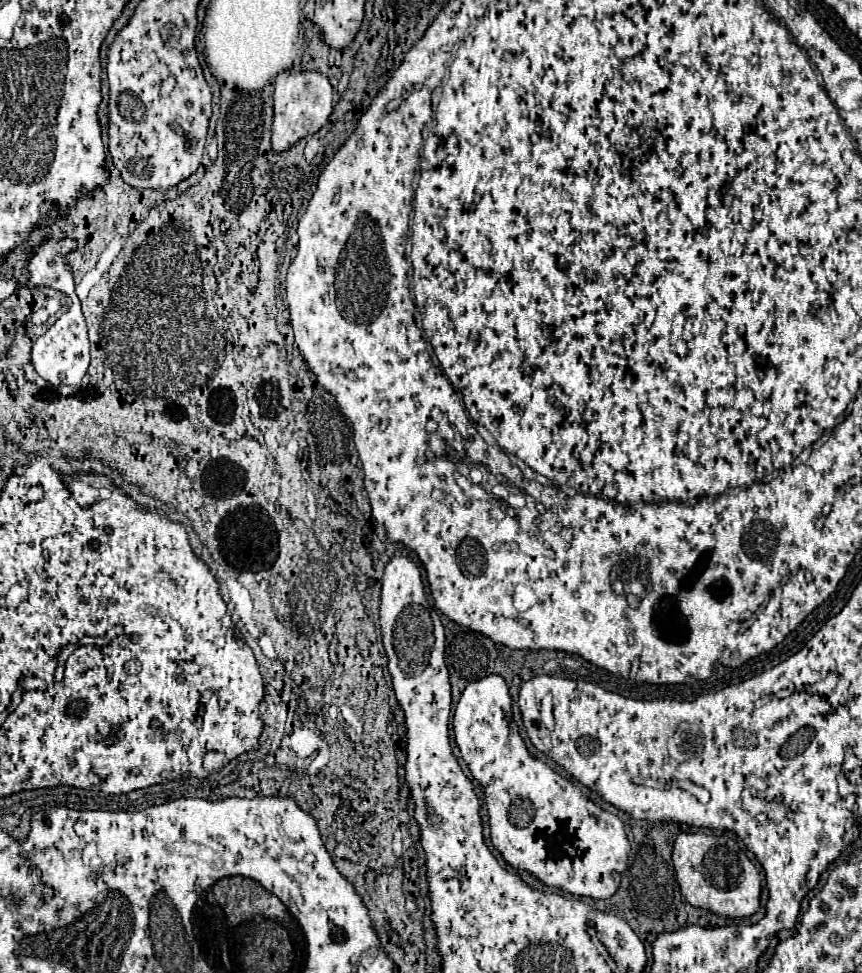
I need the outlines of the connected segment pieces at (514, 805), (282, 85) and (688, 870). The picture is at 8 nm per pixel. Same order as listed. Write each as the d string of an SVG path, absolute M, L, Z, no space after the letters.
M490 674L470 682L456 706L452 726L454 740L464 762L468 762L472 776L484 788L492 844L502 852L502 858L514 868L534 874L546 886L560 888L574 896L596 900L612 898L622 874L629 867L630 842L624 832L624 824L616 814L586 798L576 784L562 778L544 760L534 758L522 738L512 736L512 696L506 680L498 674Z
M314 70L282 72L276 78L274 92L274 122L272 122L272 148L274 152L284 152L294 146L300 138L318 132L332 114L334 90L328 76Z
M680 832L674 840L672 862L676 870L676 880L680 884L680 892L692 906L700 906L718 916L728 918L752 916L758 910L762 888L760 874L746 856L744 848L730 836Z

